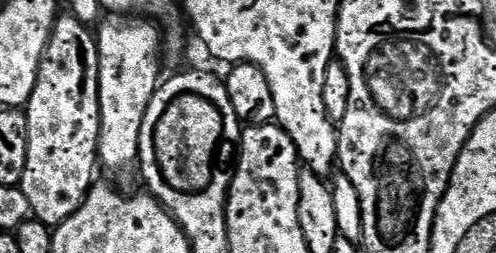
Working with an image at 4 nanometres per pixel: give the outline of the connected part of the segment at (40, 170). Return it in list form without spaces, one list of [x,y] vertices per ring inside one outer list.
[[[62,16],[54,23],[54,31],[46,45],[38,79],[32,96],[24,107],[28,124],[28,160],[24,164],[22,191],[28,196],[30,213],[51,228],[59,226],[80,204],[84,204],[90,187],[95,185],[94,169],[99,169],[100,92],[98,91],[98,40],[95,31],[76,17]]]

